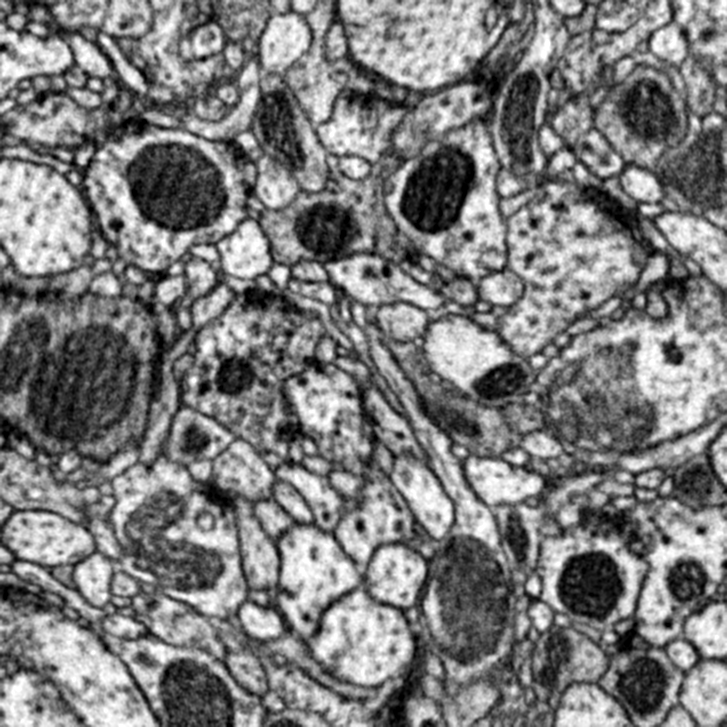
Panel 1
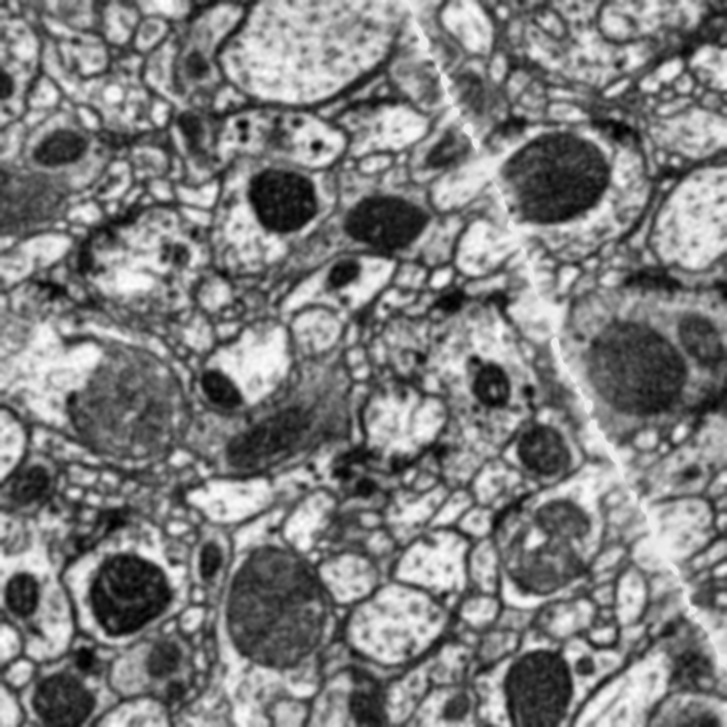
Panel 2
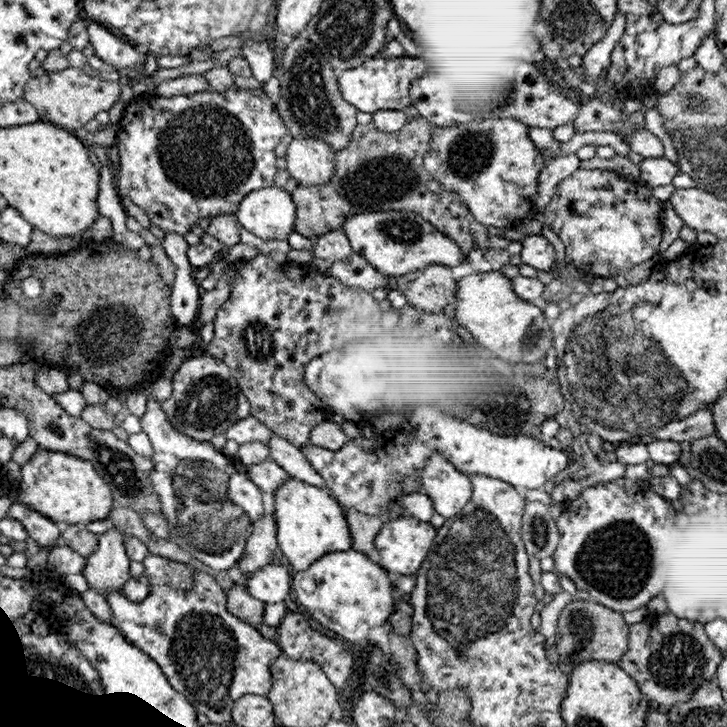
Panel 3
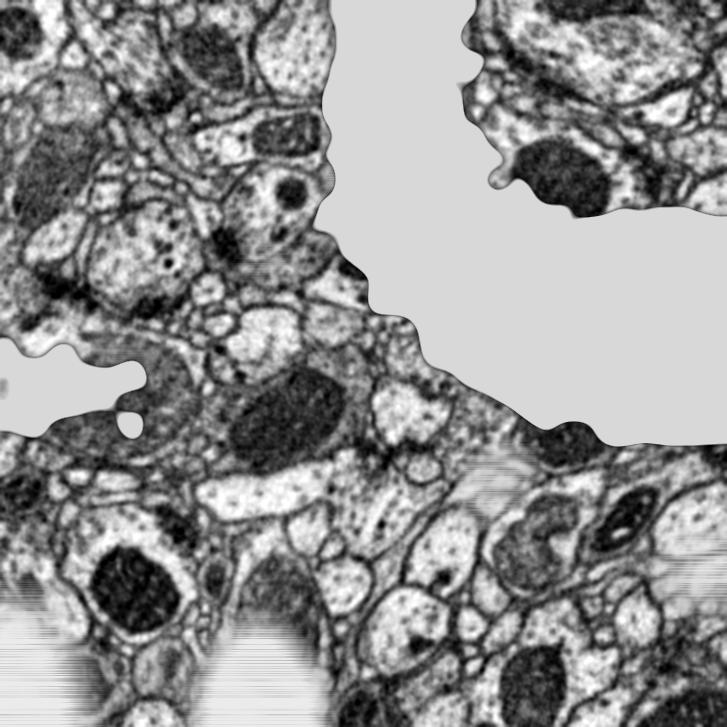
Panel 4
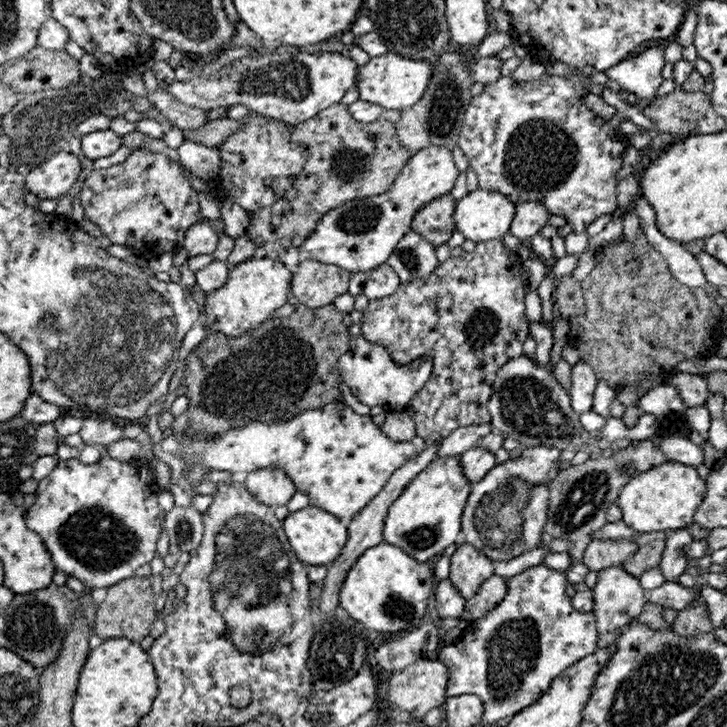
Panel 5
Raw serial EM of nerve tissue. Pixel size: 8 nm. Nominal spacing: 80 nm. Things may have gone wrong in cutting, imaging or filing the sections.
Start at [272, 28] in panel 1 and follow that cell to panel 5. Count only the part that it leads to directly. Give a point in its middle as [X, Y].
[467, 11]

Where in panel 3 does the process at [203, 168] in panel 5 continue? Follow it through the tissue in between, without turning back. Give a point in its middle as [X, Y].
[556, 170]

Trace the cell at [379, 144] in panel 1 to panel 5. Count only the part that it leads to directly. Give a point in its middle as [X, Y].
[394, 82]

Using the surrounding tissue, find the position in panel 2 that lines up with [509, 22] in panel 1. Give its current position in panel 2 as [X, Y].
[205, 58]

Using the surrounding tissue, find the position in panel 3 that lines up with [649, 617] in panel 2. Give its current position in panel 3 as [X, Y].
[93, 570]

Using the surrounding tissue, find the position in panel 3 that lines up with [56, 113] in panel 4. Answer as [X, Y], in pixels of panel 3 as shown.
[716, 114]

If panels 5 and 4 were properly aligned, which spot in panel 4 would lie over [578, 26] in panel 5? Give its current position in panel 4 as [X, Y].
[596, 63]

